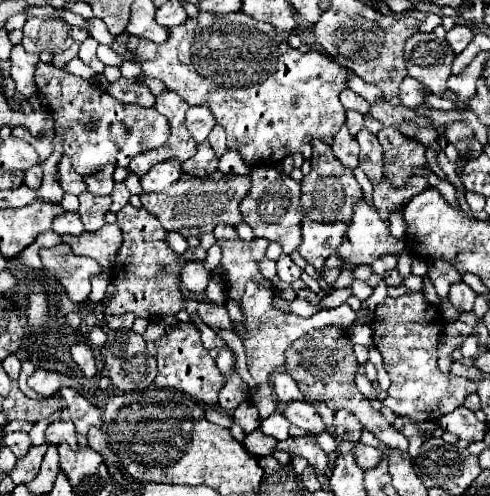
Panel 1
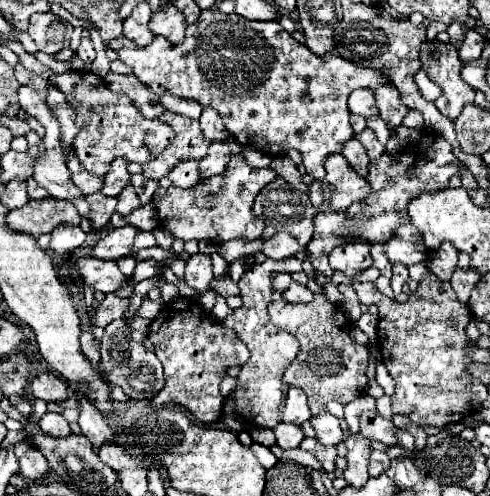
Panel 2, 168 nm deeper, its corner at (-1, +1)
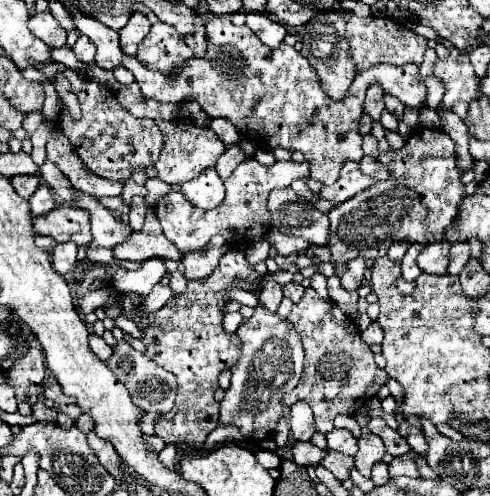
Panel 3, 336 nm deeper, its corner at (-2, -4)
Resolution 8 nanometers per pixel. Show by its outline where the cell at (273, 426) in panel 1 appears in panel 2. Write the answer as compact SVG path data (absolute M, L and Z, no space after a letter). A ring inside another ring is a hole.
M279 422L275 428L273 428L275 436L277 436L277 444L281 448L295 448L299 446L299 442L303 440L303 434L301 434L301 428L297 424L289 424L289 422Z

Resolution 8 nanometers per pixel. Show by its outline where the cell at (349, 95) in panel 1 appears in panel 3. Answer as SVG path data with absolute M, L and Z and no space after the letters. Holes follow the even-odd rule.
M372 83L368 89L366 89L366 101L364 101L364 111L370 113L370 117L374 121L380 119L380 113L384 109L384 91L378 83Z

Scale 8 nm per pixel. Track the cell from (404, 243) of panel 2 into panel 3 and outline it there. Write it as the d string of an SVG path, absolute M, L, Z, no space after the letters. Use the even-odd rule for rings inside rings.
M440 241L440 243L430 243L422 249L418 257L418 267L424 273L434 273L434 275L446 275L448 271L448 249L450 241Z

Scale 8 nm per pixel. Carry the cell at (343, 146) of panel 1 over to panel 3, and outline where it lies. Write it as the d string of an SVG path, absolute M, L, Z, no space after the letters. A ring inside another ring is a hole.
M364 157L362 163L360 163L360 169L362 169L362 173L374 177L376 181L386 181L390 177L388 167L384 163L380 163L378 159L374 159L374 157Z

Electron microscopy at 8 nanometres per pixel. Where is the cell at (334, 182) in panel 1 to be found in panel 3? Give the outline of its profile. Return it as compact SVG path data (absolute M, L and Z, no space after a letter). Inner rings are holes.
M348 161L340 171L340 179L334 185L324 187L320 191L320 197L332 201L334 205L340 205L342 201L348 201L350 197L354 197L354 193L360 193L360 191L368 189L370 185L374 185L374 179L364 175L360 171L358 163Z

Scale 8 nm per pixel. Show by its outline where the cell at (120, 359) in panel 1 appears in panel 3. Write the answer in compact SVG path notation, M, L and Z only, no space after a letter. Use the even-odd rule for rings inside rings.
M118 341L116 351L112 353L112 357L106 361L112 369L112 373L126 385L128 393L134 397L134 403L142 409L142 411L154 411L154 413L166 413L174 407L174 397L176 397L176 377L162 369L160 365L156 365L154 361L146 359L144 353L134 351L126 341Z

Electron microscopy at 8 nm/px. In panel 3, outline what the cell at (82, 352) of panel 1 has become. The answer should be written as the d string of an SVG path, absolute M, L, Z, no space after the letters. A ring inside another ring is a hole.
M92 335L92 337L90 337L90 349L92 349L102 361L108 361L110 355L112 355L112 347L110 347L102 337L98 337L98 335Z

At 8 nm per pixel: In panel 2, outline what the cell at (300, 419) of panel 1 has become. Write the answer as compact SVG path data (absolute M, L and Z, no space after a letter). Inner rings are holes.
M325 412L325 414L319 414L319 416L311 416L309 418L313 430L315 430L315 438L321 442L321 444L337 444L345 438L343 430L339 428L339 420Z

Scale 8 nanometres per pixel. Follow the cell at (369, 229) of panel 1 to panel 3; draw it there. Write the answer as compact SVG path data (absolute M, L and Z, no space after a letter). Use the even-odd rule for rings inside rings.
M354 259L354 261L350 261L350 265L346 267L346 275L340 277L342 287L348 289L348 291L356 291L356 289L362 285L364 269L366 269L364 259Z

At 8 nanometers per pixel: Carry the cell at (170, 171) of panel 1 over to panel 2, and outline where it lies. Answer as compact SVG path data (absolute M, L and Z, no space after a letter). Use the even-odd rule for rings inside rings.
M183 160L167 176L159 180L159 186L161 188L169 188L169 186L191 188L197 182L201 182L201 174L197 172L197 160Z

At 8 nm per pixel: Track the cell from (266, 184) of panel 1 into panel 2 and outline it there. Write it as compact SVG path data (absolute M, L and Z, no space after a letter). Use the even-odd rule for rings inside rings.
M277 176L269 186L265 186L255 202L253 202L253 216L261 218L267 226L273 226L275 230L285 230L291 236L297 238L299 246L307 246L311 236L313 236L313 216L317 214L317 210L313 208L309 196L297 188L293 188L289 182L285 182L281 176Z

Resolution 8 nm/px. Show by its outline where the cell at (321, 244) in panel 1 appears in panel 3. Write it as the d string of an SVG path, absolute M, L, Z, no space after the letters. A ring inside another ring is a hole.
M418 127L398 151L380 153L380 161L392 169L388 181L378 181L370 189L354 195L350 201L336 205L330 217L330 249L336 275L342 275L346 263L354 257L378 259L386 255L388 247L396 241L408 239L418 243L438 243L452 219L458 205L466 197L460 177L464 171L456 165L456 145L442 129Z

